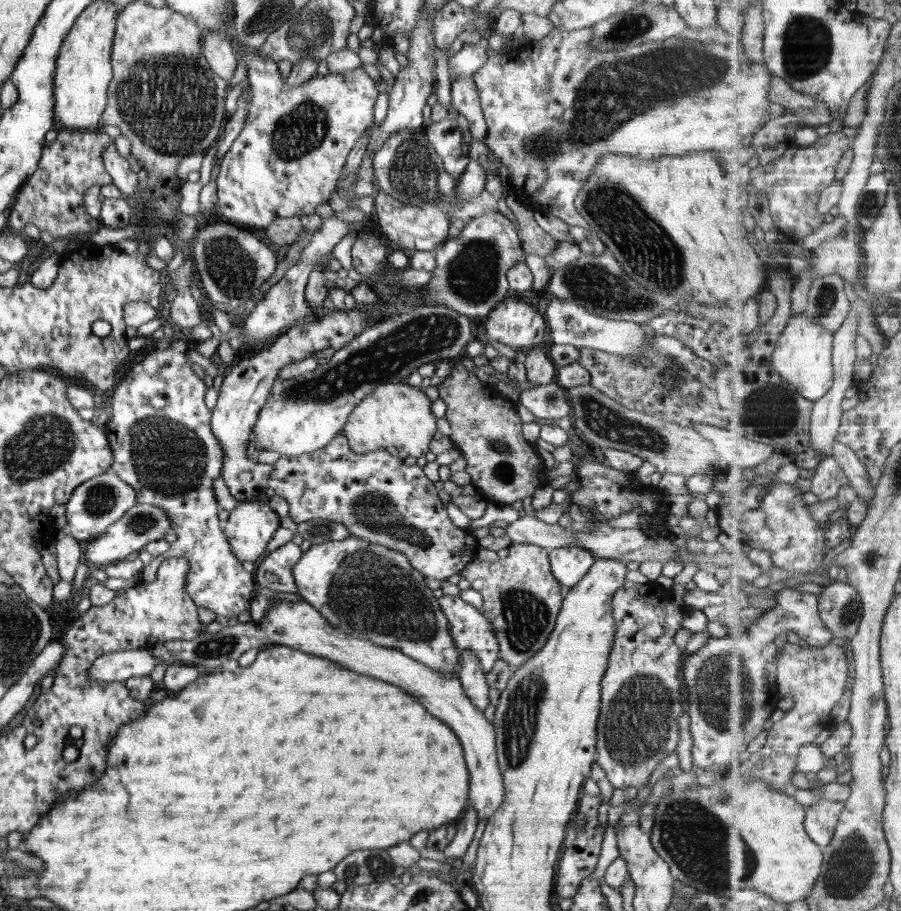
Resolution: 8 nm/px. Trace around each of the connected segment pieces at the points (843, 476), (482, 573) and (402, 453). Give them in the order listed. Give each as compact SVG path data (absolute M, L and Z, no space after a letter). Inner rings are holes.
M835 455L826 457L812 478L812 490L819 496L819 500L828 502L840 496L844 486L853 486L846 469Z
M514 543L506 557L495 561L482 561L475 557L460 573L483 596L480 611L492 623L498 639L499 658L508 662L514 670L531 659L546 644L563 606L565 590L552 574L548 551L534 544Z
M408 383L382 384L364 397L349 414L342 434L347 438L349 447L358 454L384 449L401 459L408 456L418 458L429 451L428 445L438 430L431 406L432 400L421 388Z

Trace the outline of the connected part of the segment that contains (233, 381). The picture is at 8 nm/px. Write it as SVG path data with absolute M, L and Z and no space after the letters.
M361 306L360 310L334 309L322 318L315 317L310 322L302 322L285 330L266 348L257 350L251 357L235 361L230 373L223 379L218 404L211 414L211 427L225 454L221 477L236 500L252 501L258 498L261 492L268 491L268 479L274 471L274 465L259 463L255 458L248 457L248 446L251 445L253 426L272 393L279 372L285 366L310 358L324 348L340 350L374 324L378 315L380 313L376 308L365 306Z

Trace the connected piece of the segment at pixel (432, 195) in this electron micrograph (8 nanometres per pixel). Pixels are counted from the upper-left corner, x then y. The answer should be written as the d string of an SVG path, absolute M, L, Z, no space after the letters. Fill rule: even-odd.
M424 126L399 130L389 136L373 156L374 176L380 190L404 204L447 203L455 191L455 179L445 169L442 157L435 151L425 131Z

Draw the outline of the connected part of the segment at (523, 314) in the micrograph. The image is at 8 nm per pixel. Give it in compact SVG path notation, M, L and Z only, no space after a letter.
M505 298L489 313L484 320L484 336L487 339L490 338L490 340L520 350L542 347L544 338L548 334L543 311L537 312L532 306L524 302Z

